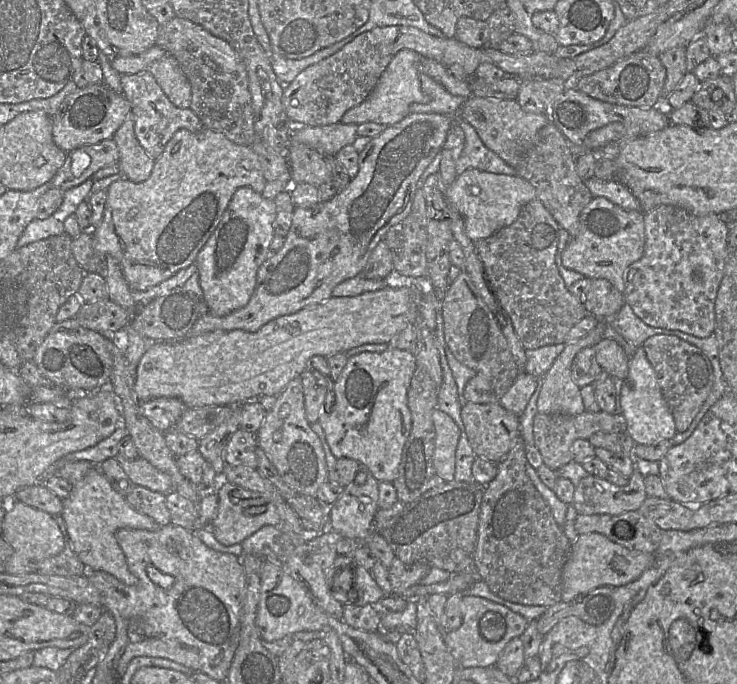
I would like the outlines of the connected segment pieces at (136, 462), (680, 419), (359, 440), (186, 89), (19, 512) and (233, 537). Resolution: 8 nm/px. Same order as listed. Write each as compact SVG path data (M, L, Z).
M120 453L115 457L121 467L136 486L143 486L152 491L167 494L173 490L171 478L155 468L147 460L138 457L127 459Z
M655 335L642 347L654 368L665 401L667 402L678 433L685 432L709 396L714 373L707 355L698 347L674 335Z
M388 348L383 352L362 352L348 358L340 377L334 383L335 402L329 411L322 411L318 419L337 459L350 458L359 462L379 482L392 483L396 479L403 448L412 427L407 394L416 368L415 355L397 348Z
M167 54L152 63L147 71L153 75L163 92L175 106L179 108L190 107L191 85L176 58Z
M14 501L13 508L4 517L2 537L13 550L5 565L5 573L14 576L36 573L42 561L60 554L64 549L64 536L55 519L18 501Z
M222 479L217 486L216 494L218 511L209 527L216 540L224 546L241 544L262 527L278 526L281 521L275 504L261 493L247 490Z

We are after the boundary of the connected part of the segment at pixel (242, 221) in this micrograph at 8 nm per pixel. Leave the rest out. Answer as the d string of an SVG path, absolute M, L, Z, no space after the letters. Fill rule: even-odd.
M248 186L240 187L231 198L218 226L199 251L194 264L208 313L225 316L244 307L256 285L257 272L269 257L269 246L275 235L274 199L267 199Z

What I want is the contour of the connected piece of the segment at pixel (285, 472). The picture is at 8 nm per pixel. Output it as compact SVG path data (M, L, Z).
M301 377L291 380L277 396L255 435L257 446L264 450L282 480L300 494L316 498L318 489L328 480L328 469L321 441L306 418Z

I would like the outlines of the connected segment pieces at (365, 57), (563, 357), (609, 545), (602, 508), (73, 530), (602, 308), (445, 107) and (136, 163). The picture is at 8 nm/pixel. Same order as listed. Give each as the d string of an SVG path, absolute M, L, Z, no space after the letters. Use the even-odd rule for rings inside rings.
M411 26L376 27L356 36L336 53L307 67L291 83L284 85L282 103L287 117L294 124L294 128L297 126L324 126L340 122L349 109L359 105L368 97L392 58L402 49L416 51L421 56L434 59L444 66L459 64L470 75L476 73L480 64L491 63L502 69L506 74L519 79L532 79L532 77L539 75L539 69L554 65L559 59L565 59L557 57L556 54L534 50L524 54L508 54L499 50L497 46L472 48L455 38L433 36Z
M599 320L598 326L591 331L587 336L580 338L565 347L563 352L557 357L552 367L543 378L542 387L537 400L537 409L539 413L543 414L568 414L579 415L585 411L583 399L580 392L580 387L574 382L572 378L572 362L575 356L586 347L593 347L597 345L602 339L613 339L618 342L625 350L626 355L630 359L637 351L636 346L628 342L612 327L611 323L604 320Z
M600 533L579 535L563 567L562 601L570 602L597 587L618 587L637 580L655 561L653 553L625 548Z
M634 470L625 486L587 475L575 488L572 506L581 515L617 516L638 511L648 497L644 484L645 475L645 470L643 473Z
M94 466L76 485L70 495L62 500L61 516L64 520L71 546L88 570L104 571L128 586L138 584L138 579L128 569L126 557L115 533L121 528L155 531L159 525L150 517L137 512L126 498L113 489L99 466Z
M584 277L568 289L598 319L615 317L626 303L624 294L606 279Z
M420 74L421 86L424 93L430 97L427 103L413 103L411 113L438 113L450 118L460 114L460 108L466 98L449 93L440 83L426 74Z
M131 111L112 137L119 149L121 173L133 182L147 180L153 170L152 159L139 143L134 130L134 115Z

